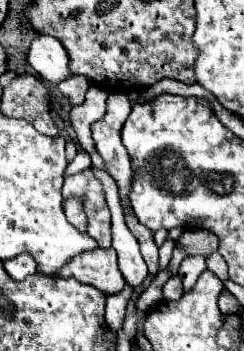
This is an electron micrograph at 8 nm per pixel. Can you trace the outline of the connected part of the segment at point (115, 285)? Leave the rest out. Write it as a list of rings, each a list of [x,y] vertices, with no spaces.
[[[96,248],[90,252],[80,252],[68,260],[56,274],[56,278],[76,278],[82,284],[90,284],[104,294],[118,294],[126,280],[118,272],[114,248]]]

